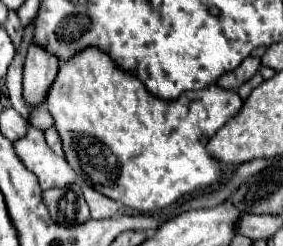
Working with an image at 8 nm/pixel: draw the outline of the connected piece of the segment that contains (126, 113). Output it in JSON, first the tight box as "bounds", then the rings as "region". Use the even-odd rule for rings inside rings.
{"bounds":[47,47,243,215],"region":[[[89,47],[85,53],[81,51],[77,57],[67,61],[67,65],[63,63],[47,95],[47,109],[55,119],[67,161],[75,173],[95,191],[147,215],[155,215],[175,205],[179,199],[193,195],[195,191],[207,191],[219,183],[223,167],[221,161],[207,151],[205,141],[217,133],[221,123],[227,123],[235,113],[239,113],[241,107],[243,101],[235,91],[223,91],[217,85],[201,91],[187,91],[177,101],[157,99],[147,93],[137,77],[115,67],[111,57],[95,47]]]}

